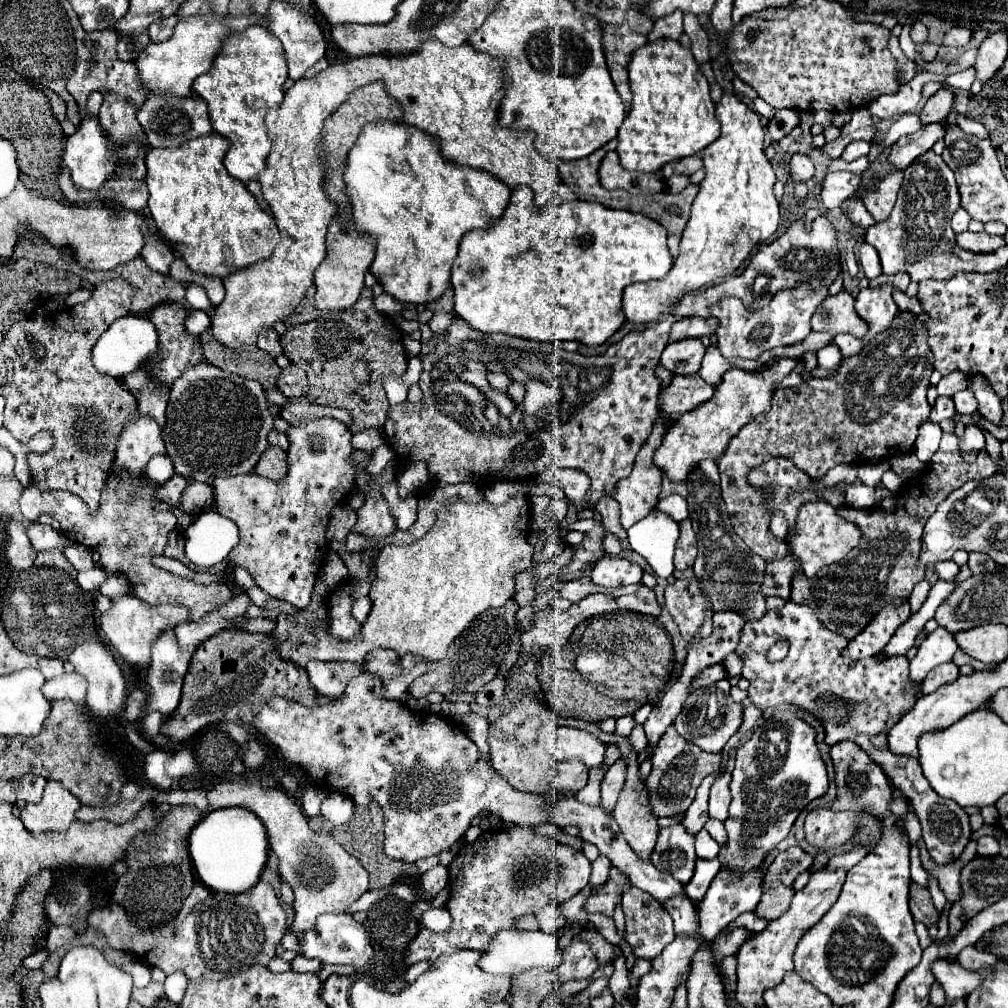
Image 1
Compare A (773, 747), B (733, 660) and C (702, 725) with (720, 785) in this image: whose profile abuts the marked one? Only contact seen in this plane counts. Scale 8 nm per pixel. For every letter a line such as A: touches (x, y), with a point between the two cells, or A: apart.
A: touches (731, 797)
B: apart
C: apart

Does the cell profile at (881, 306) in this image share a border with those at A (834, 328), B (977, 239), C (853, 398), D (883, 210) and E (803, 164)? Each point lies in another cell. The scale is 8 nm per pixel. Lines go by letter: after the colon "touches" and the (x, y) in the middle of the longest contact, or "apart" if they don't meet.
A: touches (861, 318)
B: apart
C: touches (883, 331)
D: apart
E: apart

